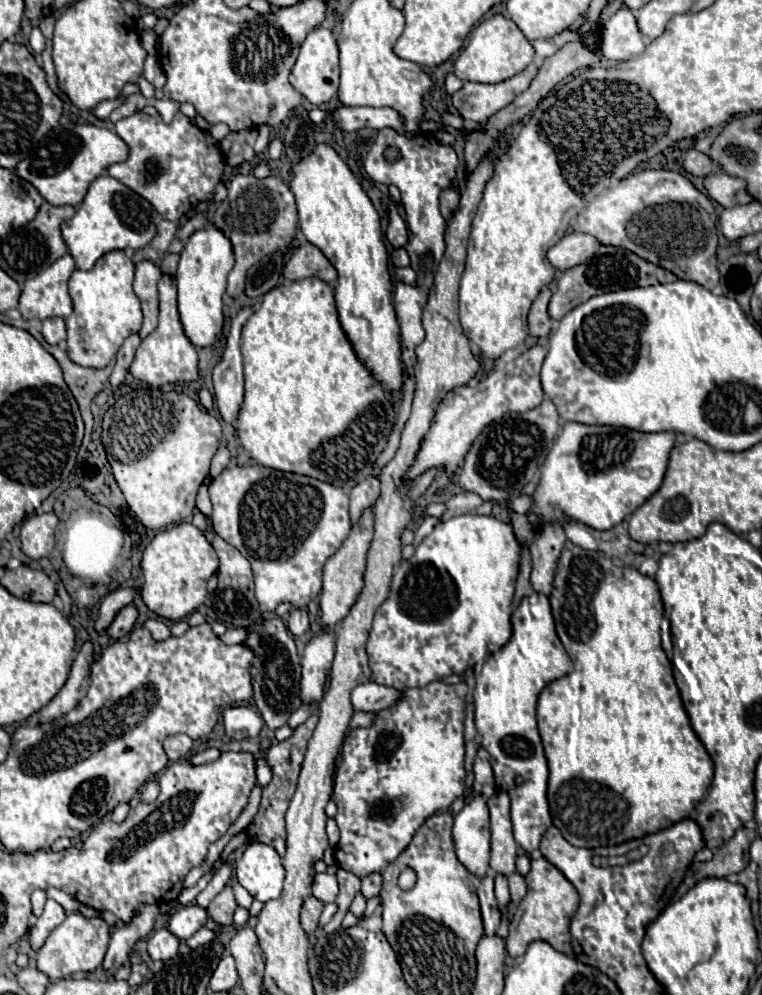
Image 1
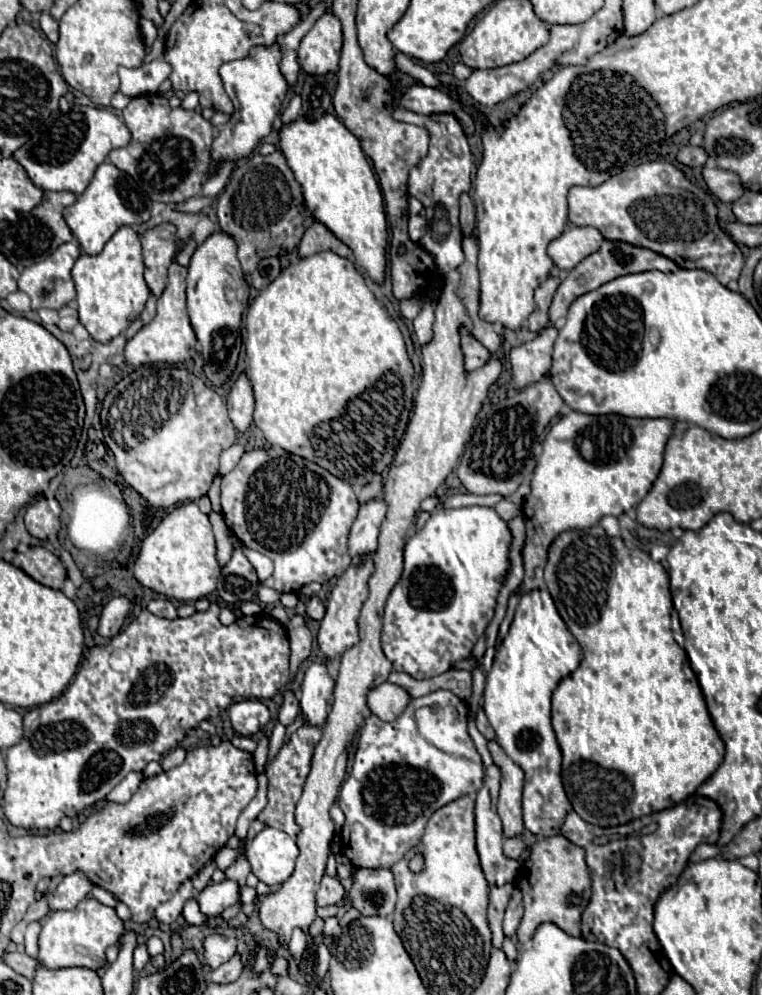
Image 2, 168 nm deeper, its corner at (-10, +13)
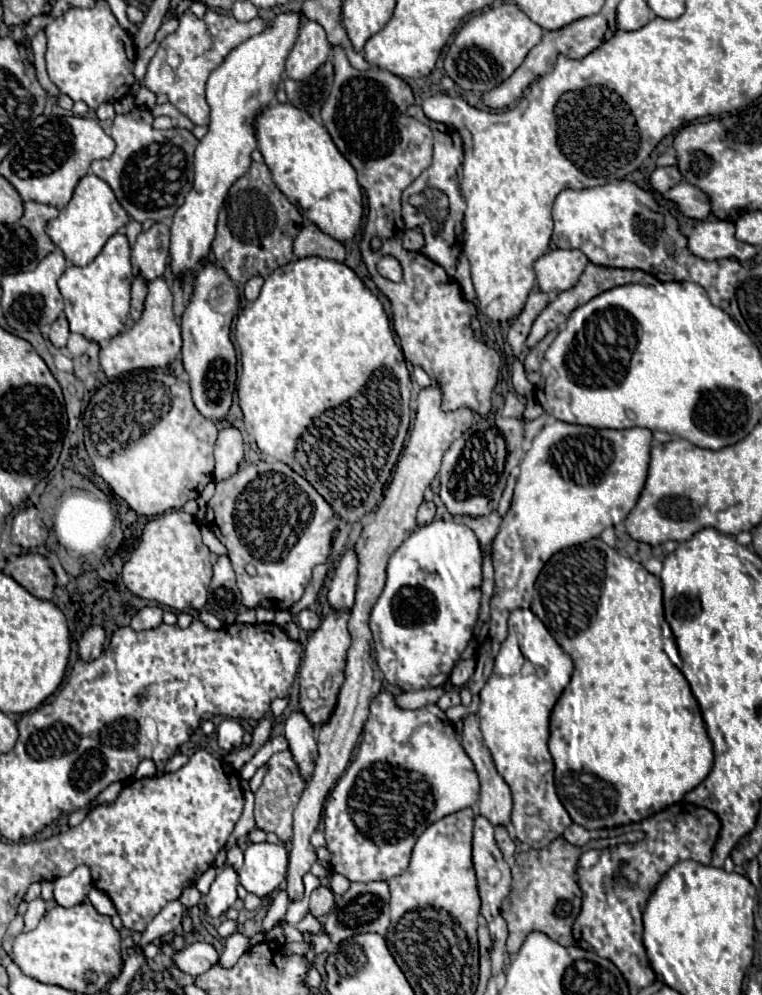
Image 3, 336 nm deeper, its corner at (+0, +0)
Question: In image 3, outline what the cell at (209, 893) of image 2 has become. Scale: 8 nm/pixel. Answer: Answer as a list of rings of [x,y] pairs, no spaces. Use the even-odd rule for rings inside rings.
[[[223,866],[221,870],[217,870],[217,876],[211,884],[211,890],[205,896],[205,906],[207,906],[209,916],[217,918],[235,904],[237,884],[239,884],[239,876],[237,876],[233,866]]]

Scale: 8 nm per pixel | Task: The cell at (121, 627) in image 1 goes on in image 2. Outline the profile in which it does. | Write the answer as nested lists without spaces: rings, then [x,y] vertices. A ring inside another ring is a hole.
[[[115,597],[111,599],[103,613],[101,613],[101,619],[99,619],[99,635],[103,637],[113,637],[117,633],[117,629],[123,627],[129,611],[131,611],[131,601],[127,597]]]

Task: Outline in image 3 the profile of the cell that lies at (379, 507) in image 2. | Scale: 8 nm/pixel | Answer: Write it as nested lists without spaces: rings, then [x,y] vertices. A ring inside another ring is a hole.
[[[355,550],[345,552],[339,566],[335,568],[335,576],[329,584],[327,602],[331,610],[351,610],[353,608],[353,596],[357,588],[357,556]]]

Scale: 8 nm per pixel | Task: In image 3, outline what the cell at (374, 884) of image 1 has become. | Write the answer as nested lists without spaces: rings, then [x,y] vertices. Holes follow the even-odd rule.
[[[351,882],[351,888],[337,898],[333,912],[325,916],[323,930],[333,942],[353,938],[363,932],[377,932],[385,936],[389,928],[389,886],[387,882]]]

